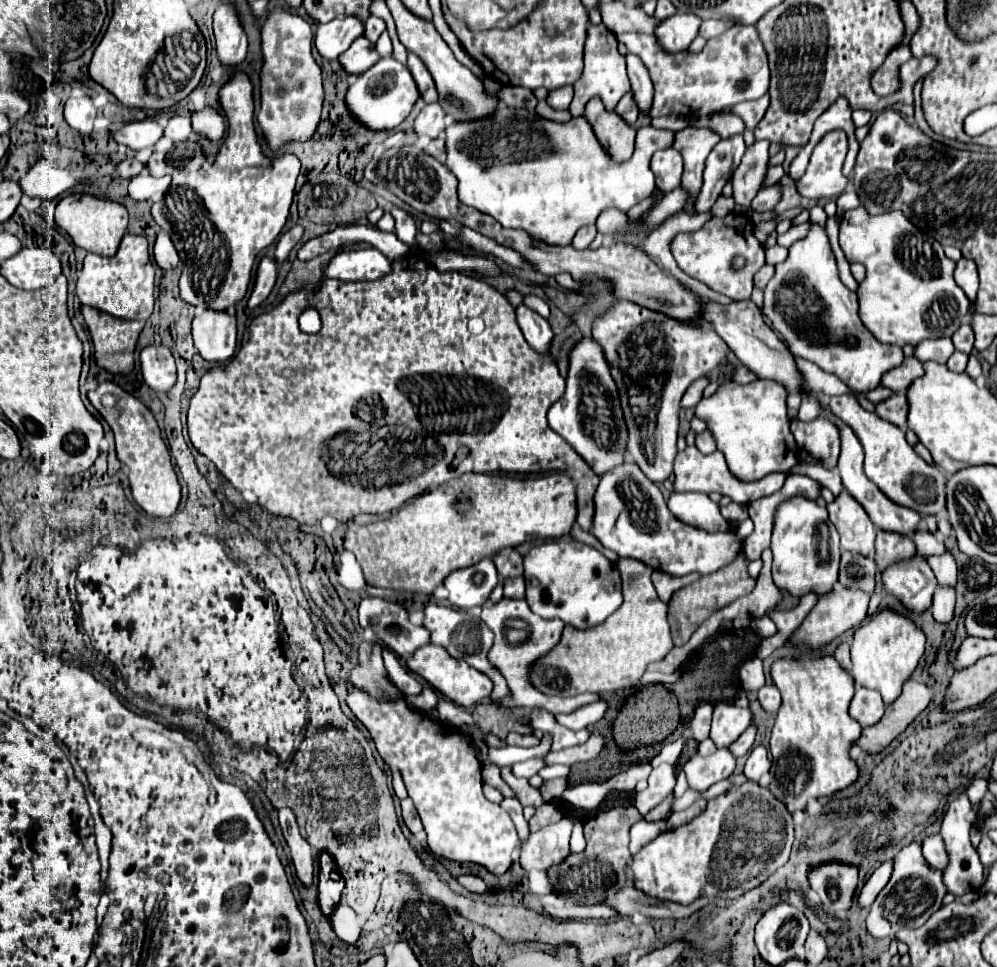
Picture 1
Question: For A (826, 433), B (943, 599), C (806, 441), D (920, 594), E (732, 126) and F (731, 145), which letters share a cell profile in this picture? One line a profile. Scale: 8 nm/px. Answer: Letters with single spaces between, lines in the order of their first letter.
A C
B
D
E
F

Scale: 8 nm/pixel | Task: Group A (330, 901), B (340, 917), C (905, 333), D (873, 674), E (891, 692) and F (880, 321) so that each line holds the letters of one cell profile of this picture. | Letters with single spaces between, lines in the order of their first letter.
A
B
C F
D E

